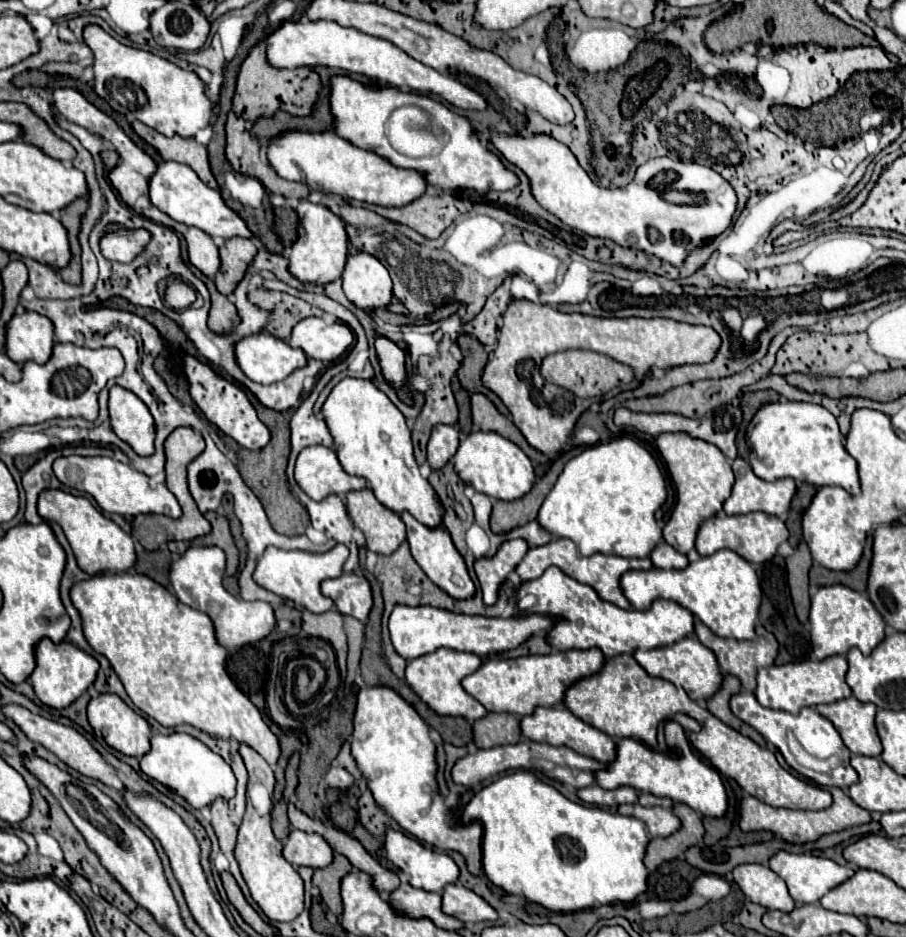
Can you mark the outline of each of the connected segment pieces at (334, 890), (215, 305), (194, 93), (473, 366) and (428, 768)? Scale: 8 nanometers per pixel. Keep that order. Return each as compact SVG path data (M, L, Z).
M335 853L335 861L329 867L315 869L313 883L319 887L323 901L335 913L337 917L343 913L343 903L341 903L341 879L353 869L349 859L345 859L341 853Z
M193 267L193 273L207 285L209 293L211 293L211 311L209 311L209 329L217 335L227 335L233 331L233 321L231 321L231 313L235 311L235 305L229 297L221 295L217 289L215 289L215 283L205 277L201 271L197 271Z
M97 25L87 27L83 37L95 53L95 63L93 63L95 79L125 79L139 85L147 93L147 105L133 113L139 121L143 121L145 125L153 127L155 131L167 137L173 137L173 135L193 137L197 131L209 125L213 105L205 93L207 85L199 79L197 73L185 71L175 63L163 57L157 57L149 51L127 47Z
M471 339L469 341L469 347L471 347L471 353L465 353L465 359L463 359L463 365L457 373L461 385L469 391L469 393L483 393L487 395L489 399L493 399L493 403L497 405L497 409L509 417L509 409L495 397L493 391L489 391L487 387L483 387L481 383L481 375L483 375L483 367L487 365L487 349L477 341L477 339Z
M363 687L357 695L357 711L355 711L355 727L351 735L351 753L353 759L367 781L367 787L371 789L375 803L393 817L407 833L415 835L421 841L427 841L429 845L435 845L439 849L453 849L459 851L467 859L467 867L473 875L479 875L481 871L481 825L453 825L451 813L453 807L445 805L443 795L439 793L437 785L437 757L435 757L435 745L429 737L429 725L417 715L417 711L393 689L389 687Z

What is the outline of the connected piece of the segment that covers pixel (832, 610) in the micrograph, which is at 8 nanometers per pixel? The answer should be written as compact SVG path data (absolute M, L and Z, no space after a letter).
M829 585L819 587L819 591L811 597L811 641L813 653L817 659L825 659L831 655L845 655L851 647L857 647L863 655L871 655L871 651L885 639L885 619L881 613L869 603L869 599L845 585Z

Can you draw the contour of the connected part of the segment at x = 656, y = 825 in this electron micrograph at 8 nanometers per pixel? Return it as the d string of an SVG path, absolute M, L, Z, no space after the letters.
M635 803L633 817L641 819L647 825L647 831L651 837L669 837L681 827L681 821L677 819L677 815L671 809L663 809L663 807L645 809L639 803Z

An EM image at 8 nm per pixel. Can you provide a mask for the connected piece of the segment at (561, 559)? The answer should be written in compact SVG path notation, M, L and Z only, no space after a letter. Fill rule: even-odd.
M555 539L555 541L547 543L547 545L529 549L527 555L525 555L523 561L517 565L515 571L519 573L519 577L521 577L523 581L531 581L531 579L541 577L543 571L545 571L547 567L551 567L551 565L559 567L565 575L569 575L569 577L573 577L573 579L577 579L577 581L581 581L581 583L591 585L591 587L601 595L601 599L605 599L605 601L609 601L609 603L613 603L613 605L617 605L617 607L621 607L621 609L631 609L631 603L629 603L629 599L623 595L623 589L621 589L621 585L619 585L621 575L627 573L627 571L631 571L631 569L651 569L651 567L653 567L651 559L625 559L625 557L603 555L603 553L595 553L595 555L591 555L591 557L583 557L583 555L579 555L577 545L575 545L571 539Z

